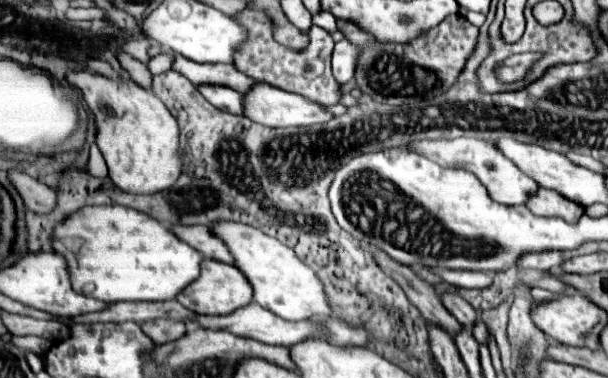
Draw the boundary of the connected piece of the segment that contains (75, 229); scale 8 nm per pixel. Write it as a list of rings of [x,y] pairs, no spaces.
[[[94,206],[82,208],[82,212],[72,214],[66,222],[58,224],[54,230],[54,250],[64,254],[70,264],[72,286],[78,294],[86,294],[90,298],[112,302],[124,300],[172,300],[182,292],[188,284],[192,284],[200,276],[202,254],[196,252],[192,246],[182,242],[170,228],[162,222],[146,216],[144,212],[130,210],[124,206]]]

